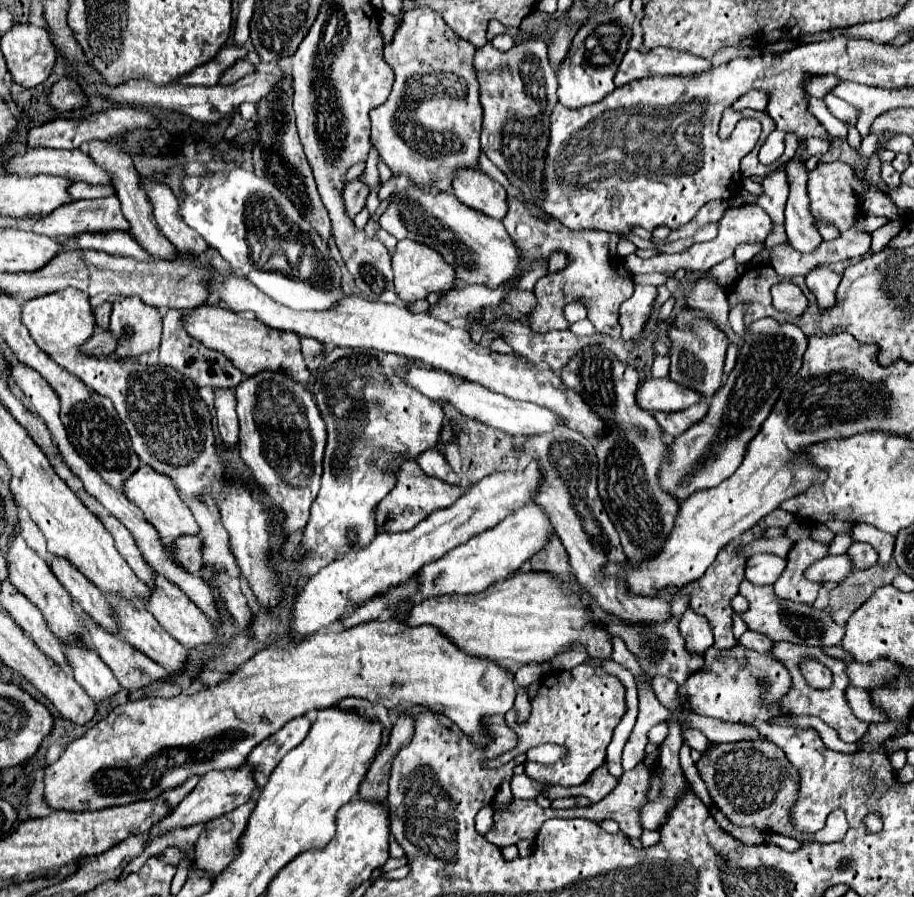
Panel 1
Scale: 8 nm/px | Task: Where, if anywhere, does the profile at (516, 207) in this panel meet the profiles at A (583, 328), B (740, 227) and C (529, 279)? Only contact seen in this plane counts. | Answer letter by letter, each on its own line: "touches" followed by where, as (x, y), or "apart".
A: touches (592, 324)
B: touches (626, 268)
C: touches (538, 280)

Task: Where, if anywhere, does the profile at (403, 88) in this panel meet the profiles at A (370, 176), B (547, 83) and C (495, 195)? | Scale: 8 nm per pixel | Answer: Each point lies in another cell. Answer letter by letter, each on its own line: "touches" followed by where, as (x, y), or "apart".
A: touches (376, 149)
B: touches (479, 98)
C: touches (458, 171)

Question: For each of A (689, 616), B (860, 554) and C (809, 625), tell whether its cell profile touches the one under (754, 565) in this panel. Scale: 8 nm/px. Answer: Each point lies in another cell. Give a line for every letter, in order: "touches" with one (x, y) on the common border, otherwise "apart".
A: apart
B: apart
C: touches (756, 584)

